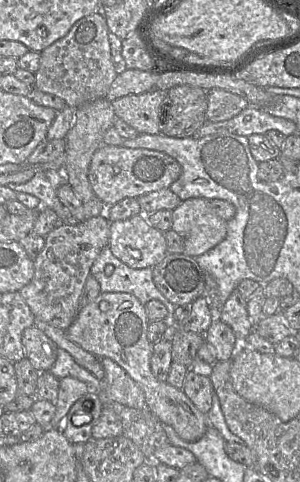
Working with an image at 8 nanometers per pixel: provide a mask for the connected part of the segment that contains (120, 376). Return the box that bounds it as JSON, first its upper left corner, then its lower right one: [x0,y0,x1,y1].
[99,358,147,409]

